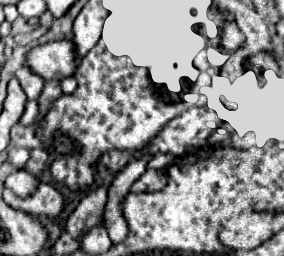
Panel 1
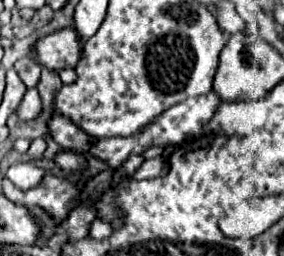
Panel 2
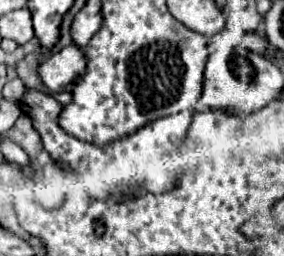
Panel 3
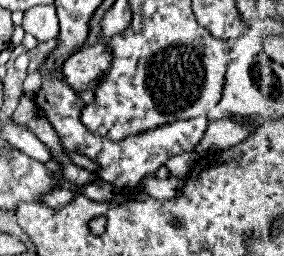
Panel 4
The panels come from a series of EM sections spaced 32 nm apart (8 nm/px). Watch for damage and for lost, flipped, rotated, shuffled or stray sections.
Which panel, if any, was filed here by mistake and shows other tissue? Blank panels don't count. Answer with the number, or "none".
none

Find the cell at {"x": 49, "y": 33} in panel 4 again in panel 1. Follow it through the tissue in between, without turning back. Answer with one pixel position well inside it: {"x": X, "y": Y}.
{"x": 32, "y": 6}

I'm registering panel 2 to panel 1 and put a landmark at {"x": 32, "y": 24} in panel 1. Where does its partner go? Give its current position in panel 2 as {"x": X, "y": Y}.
{"x": 30, "y": 14}

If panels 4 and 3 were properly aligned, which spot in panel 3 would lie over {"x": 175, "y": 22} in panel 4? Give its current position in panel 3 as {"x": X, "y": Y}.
{"x": 151, "y": 20}

